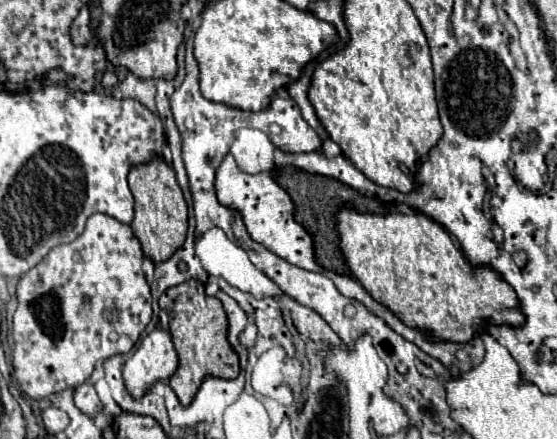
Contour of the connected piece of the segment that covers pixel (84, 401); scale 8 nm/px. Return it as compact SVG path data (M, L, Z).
M86 383L78 385L74 389L74 403L88 417L96 417L100 413L100 407L102 407L102 403L100 403L100 399L96 395L94 385L86 385Z

